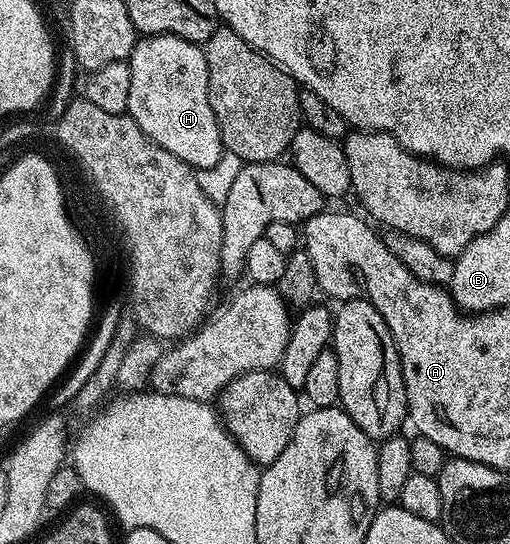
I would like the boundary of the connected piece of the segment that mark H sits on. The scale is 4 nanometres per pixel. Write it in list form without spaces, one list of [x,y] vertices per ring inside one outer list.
[[[160,33],[154,37],[145,35],[134,45],[129,56],[131,71],[131,99],[127,110],[128,116],[152,139],[163,151],[171,151],[183,163],[194,169],[215,167],[219,163],[223,146],[219,123],[215,119],[215,111],[209,98],[209,76],[207,75],[207,59],[204,48],[198,42],[188,41],[170,33]]]

